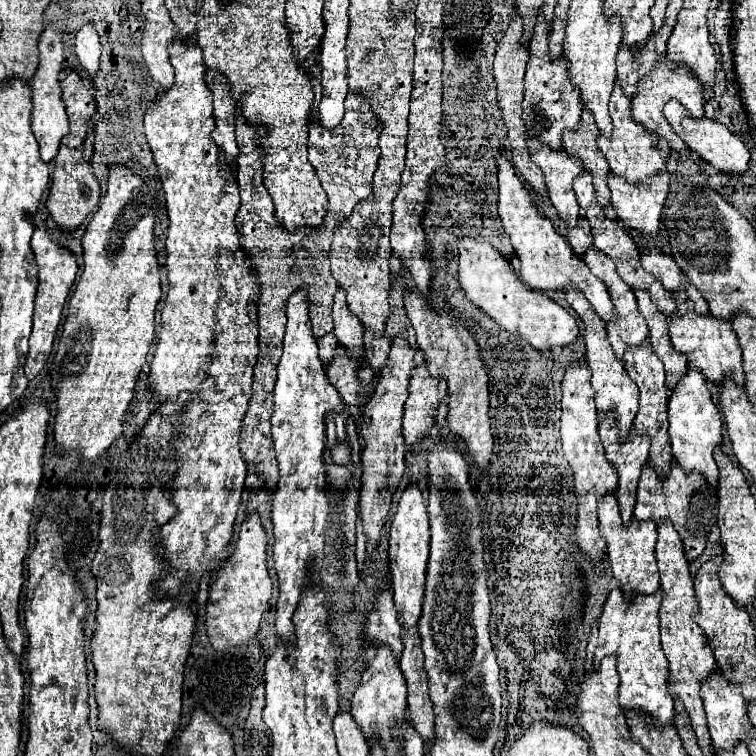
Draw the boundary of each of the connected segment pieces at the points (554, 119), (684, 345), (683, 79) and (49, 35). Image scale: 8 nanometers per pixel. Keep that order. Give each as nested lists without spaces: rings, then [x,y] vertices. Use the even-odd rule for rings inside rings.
[[[542,15],[536,21],[534,35],[530,41],[530,61],[526,65],[524,75],[524,101],[522,101],[522,121],[526,125],[528,137],[536,137],[540,143],[550,145],[554,151],[562,151],[562,135],[564,131],[576,131],[580,127],[582,103],[574,99],[574,87],[568,83],[566,65],[562,59],[552,61],[548,55],[548,31],[546,23],[542,23]]]
[[[676,291],[676,293],[672,293],[672,297],[676,303],[676,313],[678,313],[678,315],[674,315],[674,319],[670,319],[670,339],[672,339],[674,349],[678,353],[688,355],[690,363],[700,373],[704,373],[706,381],[720,385],[724,381],[724,377],[728,375],[738,387],[744,387],[746,379],[744,379],[744,371],[742,371],[742,349],[734,335],[732,323],[714,319],[712,315],[708,315],[708,317],[696,315],[694,303],[690,303],[690,299],[686,297],[684,291]]]
[[[666,59],[666,63],[662,63],[662,67],[658,67],[658,71],[650,71],[650,75],[646,75],[646,79],[642,79],[642,87],[638,87],[638,95],[632,101],[632,119],[636,123],[644,125],[652,135],[664,137],[672,151],[678,151],[680,155],[688,155],[690,149],[672,131],[672,127],[664,121],[662,109],[670,99],[676,99],[688,111],[688,115],[694,119],[704,115],[704,95],[702,95],[702,87],[700,87],[698,79],[694,79],[694,75],[690,75],[690,71],[686,71],[686,67],[678,67],[678,71],[674,71],[674,67],[670,67],[670,61]]]
[[[48,23],[40,35],[38,41],[40,61],[36,75],[32,79],[32,131],[36,135],[36,141],[40,145],[42,161],[52,161],[62,137],[68,133],[68,115],[64,111],[64,103],[60,97],[60,81],[58,75],[64,69],[64,53],[62,53],[62,27],[58,23]]]

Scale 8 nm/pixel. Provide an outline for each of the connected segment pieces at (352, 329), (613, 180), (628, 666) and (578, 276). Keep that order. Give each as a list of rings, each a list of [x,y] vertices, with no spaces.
[[[342,289],[336,291],[334,295],[334,307],[332,307],[332,317],[334,317],[334,335],[338,337],[340,347],[346,349],[346,353],[358,361],[358,357],[364,355],[364,327],[358,321],[354,313],[346,307],[346,297],[342,295]]]
[[[610,173],[608,187],[620,223],[644,237],[656,239],[660,233],[660,211],[668,197],[670,175],[662,173],[658,179],[650,179],[646,187],[630,187],[624,179]]]
[[[610,591],[604,611],[598,619],[598,645],[594,653],[594,667],[608,655],[616,655],[616,669],[620,675],[620,705],[622,711],[636,711],[646,717],[646,723],[656,727],[668,727],[674,723],[674,701],[666,691],[668,679],[668,659],[660,647],[658,631],[658,609],[662,601],[662,591],[654,595],[642,595],[638,599],[622,599],[622,591]]]
[[[498,155],[496,163],[498,163],[498,187],[502,197],[502,223],[506,233],[510,235],[514,253],[520,259],[520,277],[524,285],[528,285],[532,291],[564,291],[566,287],[576,287],[578,291],[584,293],[586,299],[590,299],[590,305],[598,315],[602,315],[604,323],[614,321],[616,319],[614,303],[608,295],[606,285],[590,273],[586,263],[578,259],[574,251],[570,251],[566,239],[554,231],[552,223],[546,217],[542,217],[532,197],[528,195],[528,189],[508,163],[506,155]]]

